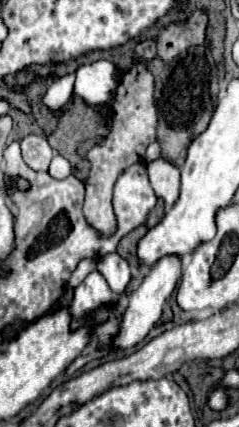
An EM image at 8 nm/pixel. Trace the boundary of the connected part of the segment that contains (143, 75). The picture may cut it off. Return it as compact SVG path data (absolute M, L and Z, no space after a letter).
M137 61L129 69L123 71L121 83L117 87L117 95L111 105L109 137L87 153L91 171L85 181L87 195L85 195L83 213L85 213L85 219L89 221L89 225L93 225L99 233L103 233L103 235L115 233L117 223L115 223L115 215L113 215L113 207L111 207L113 185L115 185L117 177L129 165L143 159L147 145L151 141L155 141L155 129L157 129L157 109L155 109L155 99L153 99L153 73L147 69L145 61Z

